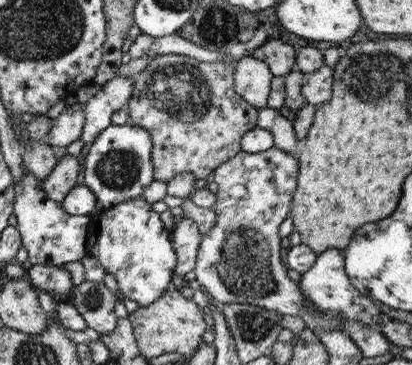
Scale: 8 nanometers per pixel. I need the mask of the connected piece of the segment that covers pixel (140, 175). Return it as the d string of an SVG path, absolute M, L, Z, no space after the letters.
M131 123L109 124L92 141L86 152L85 162L81 167L82 184L95 194L102 209L139 197L143 188L154 180L151 163L152 139L150 133L142 127L133 126Z

